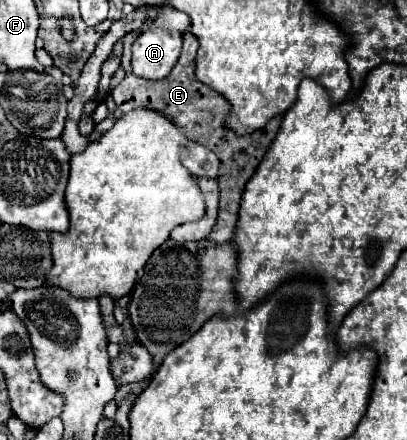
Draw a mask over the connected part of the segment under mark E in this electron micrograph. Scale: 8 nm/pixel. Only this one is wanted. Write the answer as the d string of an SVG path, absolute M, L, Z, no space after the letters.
M186 32L184 34L182 56L180 56L178 64L174 66L174 70L164 80L152 82L152 80L136 76L136 74L126 74L122 84L118 88L114 88L112 98L114 98L114 102L118 104L118 108L122 112L130 112L134 108L150 108L150 110L160 112L162 116L172 120L182 130L184 136L188 136L194 142L202 142L204 146L208 146L220 158L218 220L216 220L212 232L206 236L208 242L212 242L214 246L220 246L220 244L230 242L232 236L234 236L236 214L238 214L238 208L240 208L240 198L242 198L242 192L244 192L244 184L250 180L250 176L254 174L254 170L262 162L268 146L272 144L272 140L274 140L274 136L280 128L282 116L272 118L264 128L260 128L258 132L252 132L248 136L236 136L232 130L228 130L224 126L224 118L228 116L228 110L230 110L226 98L216 94L210 86L198 82L196 76L194 76L196 50L198 50L198 40L190 32Z

